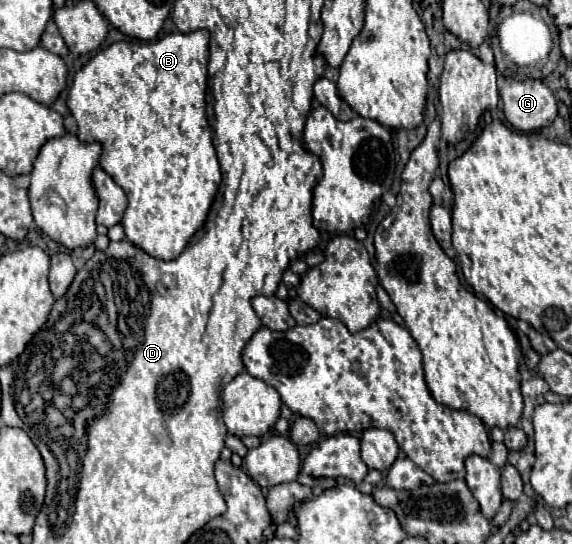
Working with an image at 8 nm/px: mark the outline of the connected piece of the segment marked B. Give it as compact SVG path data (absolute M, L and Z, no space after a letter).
M209 32L167 34L155 42L119 40L95 54L73 80L67 106L77 118L81 142L101 142L101 168L125 190L129 206L123 216L127 240L161 260L173 260L187 240L203 226L211 200L219 188L221 170L205 116L205 86L209 60Z

